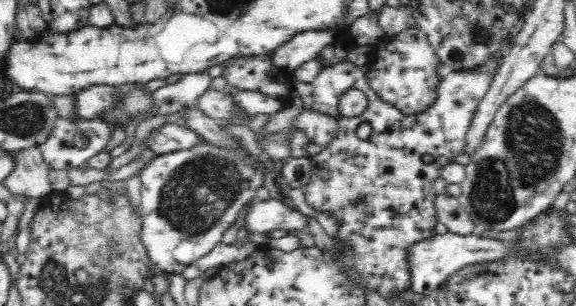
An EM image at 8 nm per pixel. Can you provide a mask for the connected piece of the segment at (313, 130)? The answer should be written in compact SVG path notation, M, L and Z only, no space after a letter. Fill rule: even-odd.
M303 110L292 124L292 131L301 130L311 143L324 147L336 136L338 118L313 110Z

